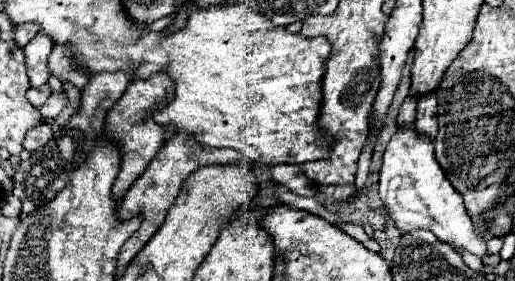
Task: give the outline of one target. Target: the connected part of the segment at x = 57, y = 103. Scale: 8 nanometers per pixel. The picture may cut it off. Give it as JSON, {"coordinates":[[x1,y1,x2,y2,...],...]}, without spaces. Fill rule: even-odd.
{"coordinates":[[63,90,57,92,57,94,51,94,51,98,45,102,45,106,41,106,43,120,51,120,51,118,55,118,67,104,69,104,69,98,67,98,67,94,65,94]]}

